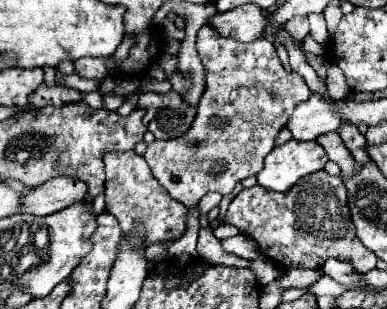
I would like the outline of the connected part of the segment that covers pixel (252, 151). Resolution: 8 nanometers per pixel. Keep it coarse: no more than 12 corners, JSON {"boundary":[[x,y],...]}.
{"boundary":[[197,33],[191,129],[145,161],[179,203],[257,175],[311,95],[267,39]]}

